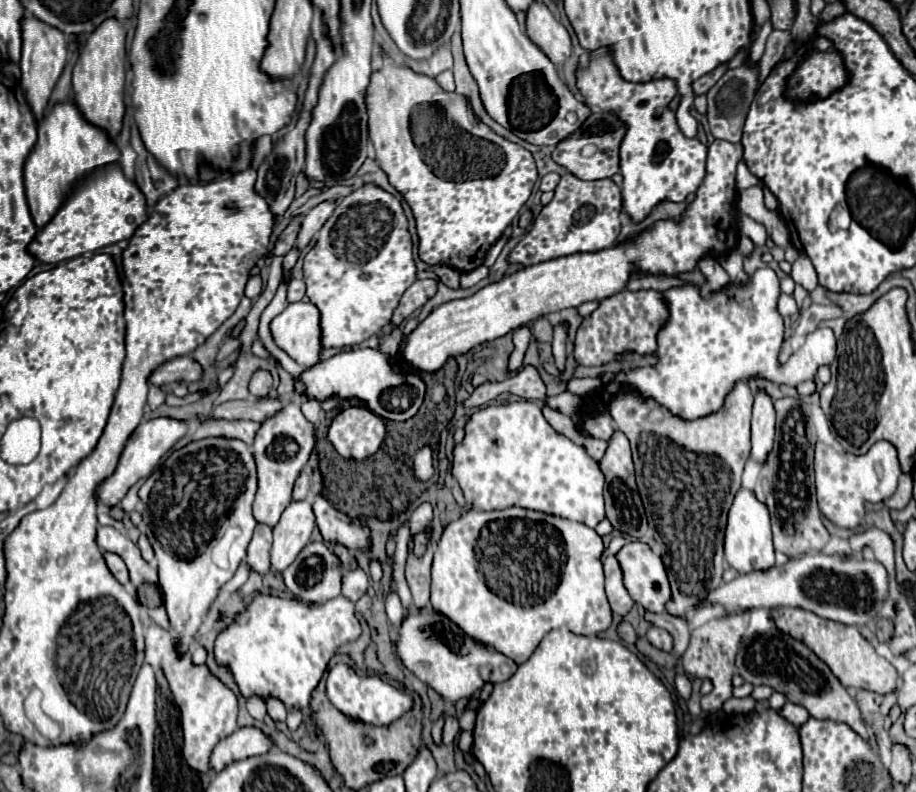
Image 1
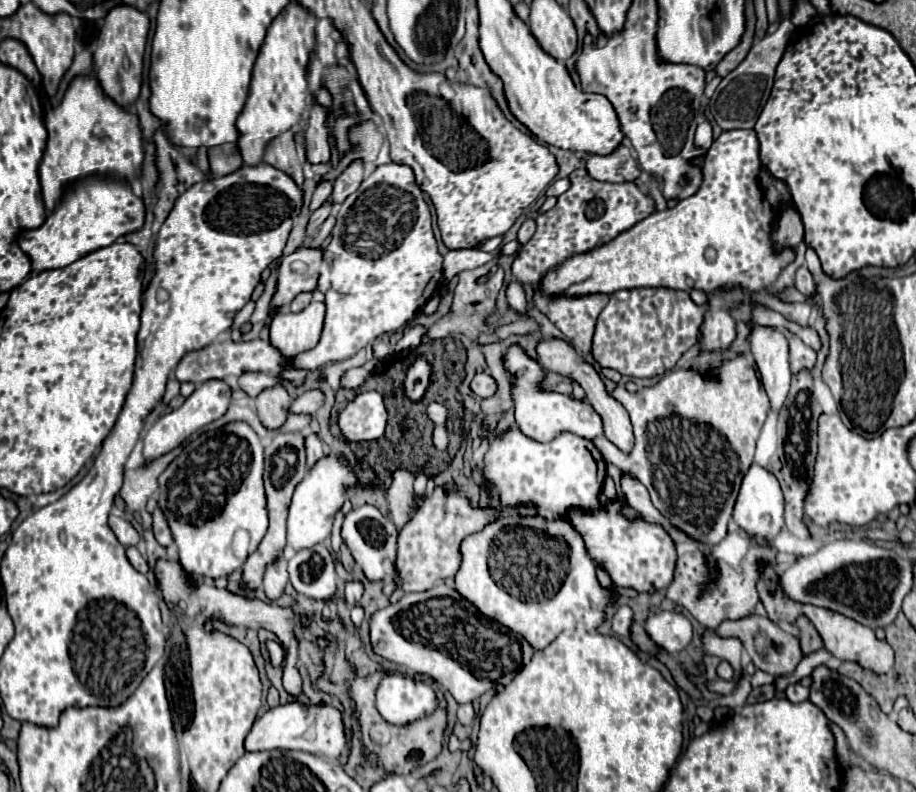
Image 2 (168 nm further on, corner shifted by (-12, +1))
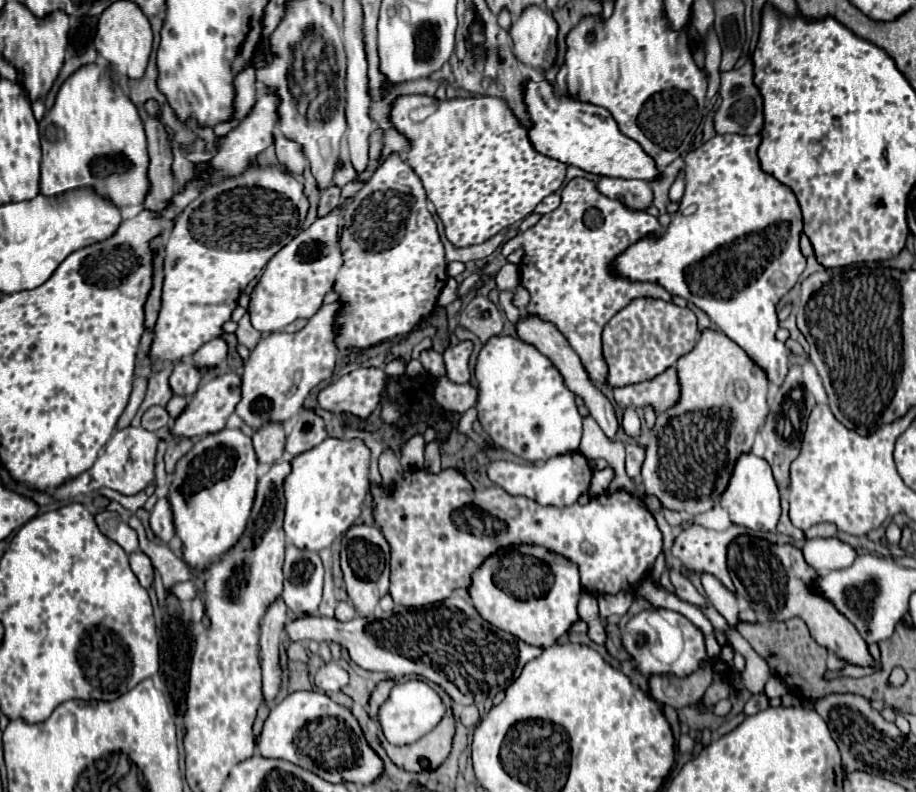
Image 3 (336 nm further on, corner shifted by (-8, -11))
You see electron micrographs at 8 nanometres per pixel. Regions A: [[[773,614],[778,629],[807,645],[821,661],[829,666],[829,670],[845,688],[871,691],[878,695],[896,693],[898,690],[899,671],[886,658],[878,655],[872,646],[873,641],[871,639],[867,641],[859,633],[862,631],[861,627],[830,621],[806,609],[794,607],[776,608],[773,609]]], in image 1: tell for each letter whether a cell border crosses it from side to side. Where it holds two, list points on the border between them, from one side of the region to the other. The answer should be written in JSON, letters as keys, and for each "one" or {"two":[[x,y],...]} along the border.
{"A":"one"}

